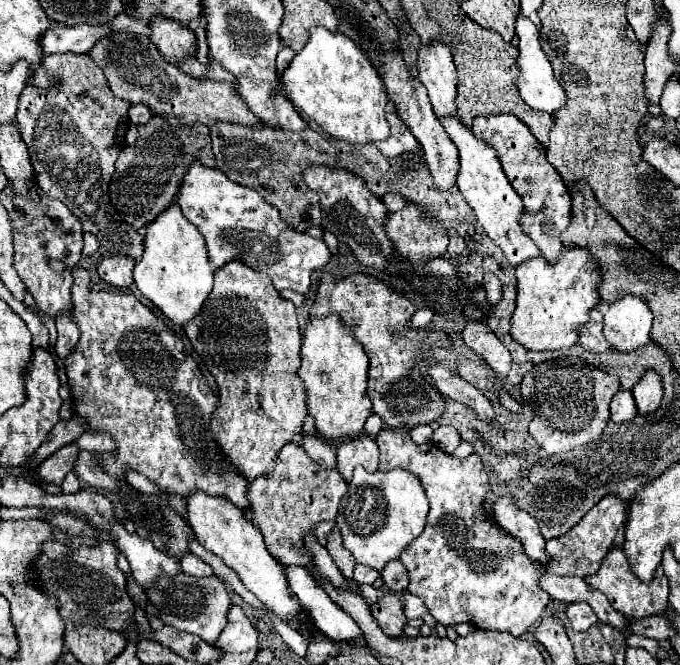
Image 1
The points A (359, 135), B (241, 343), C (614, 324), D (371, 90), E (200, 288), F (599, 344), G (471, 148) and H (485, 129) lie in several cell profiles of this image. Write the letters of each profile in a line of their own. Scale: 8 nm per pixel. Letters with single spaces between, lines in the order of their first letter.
A D
B
C
E
F
G
H

